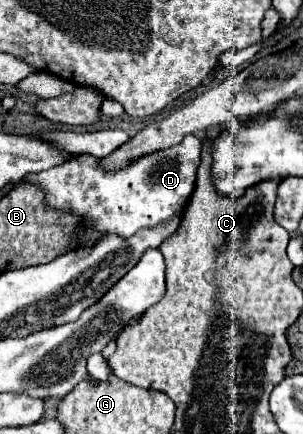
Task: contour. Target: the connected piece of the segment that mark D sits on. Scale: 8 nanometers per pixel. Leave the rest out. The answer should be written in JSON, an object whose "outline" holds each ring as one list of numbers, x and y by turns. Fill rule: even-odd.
{"outline":[[185,136,181,144,151,152,151,156,141,156,141,160,131,160,121,170,105,170,101,158,81,154,67,158,63,164,49,170,29,174,23,182,39,186,45,192,49,208,69,212,81,220,91,220,91,228,101,234,129,238,141,228,155,228,157,224,167,224,173,216,183,214,195,190,199,154,201,140,197,136],[139,168,143,176,139,176]]}

